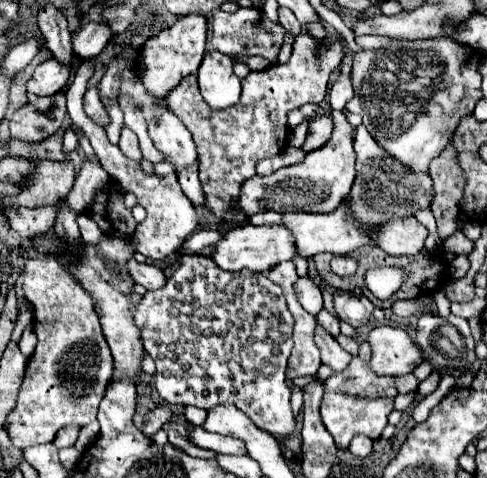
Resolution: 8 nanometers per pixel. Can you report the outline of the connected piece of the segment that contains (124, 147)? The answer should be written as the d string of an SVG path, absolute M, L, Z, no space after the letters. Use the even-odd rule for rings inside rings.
M123 128L123 130L121 130L119 148L121 148L121 152L123 152L129 160L135 160L137 164L143 160L141 150L139 150L139 142L137 142L137 136L135 136L135 132L131 132L129 128Z

